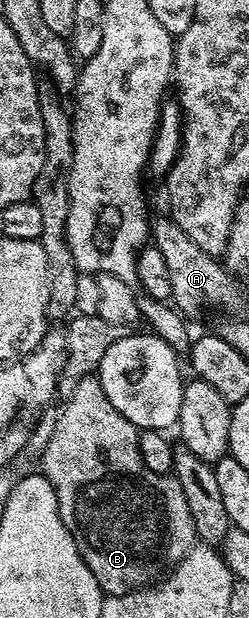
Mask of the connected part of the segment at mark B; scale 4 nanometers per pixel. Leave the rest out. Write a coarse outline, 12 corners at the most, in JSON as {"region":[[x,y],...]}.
{"region":[[100,377],[72,383],[39,470],[106,596],[198,541]]}

